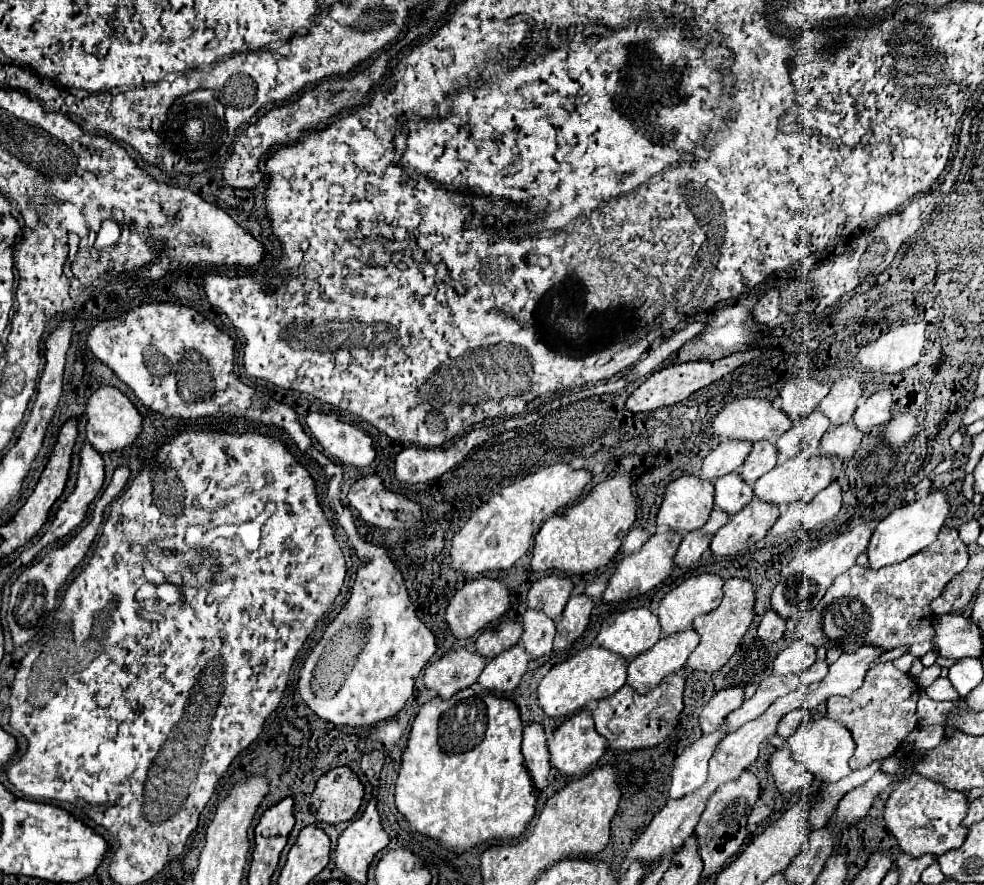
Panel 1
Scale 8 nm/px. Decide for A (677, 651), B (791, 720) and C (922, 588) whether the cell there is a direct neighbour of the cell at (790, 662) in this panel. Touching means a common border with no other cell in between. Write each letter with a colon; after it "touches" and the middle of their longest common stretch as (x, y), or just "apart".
A: apart
B: apart
C: touches (806, 642)

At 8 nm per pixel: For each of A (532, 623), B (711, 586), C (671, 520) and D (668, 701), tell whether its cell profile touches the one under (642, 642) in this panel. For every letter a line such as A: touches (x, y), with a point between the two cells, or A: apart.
A: apart
B: touches (659, 623)
C: apart
D: apart

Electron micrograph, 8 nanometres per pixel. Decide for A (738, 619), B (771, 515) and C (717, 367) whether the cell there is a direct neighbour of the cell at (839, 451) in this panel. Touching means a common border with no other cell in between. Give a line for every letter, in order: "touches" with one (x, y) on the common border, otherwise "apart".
A: apart
B: apart
C: apart

